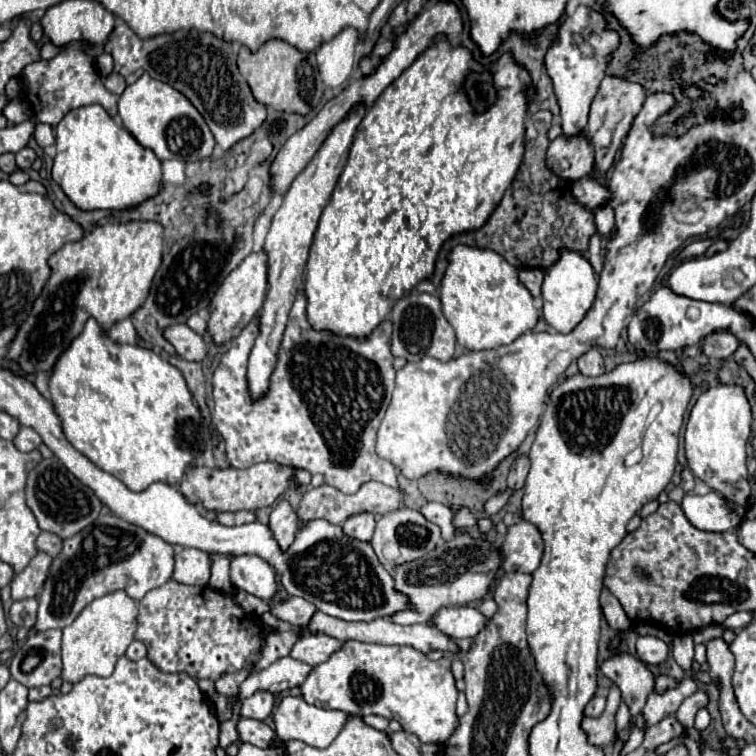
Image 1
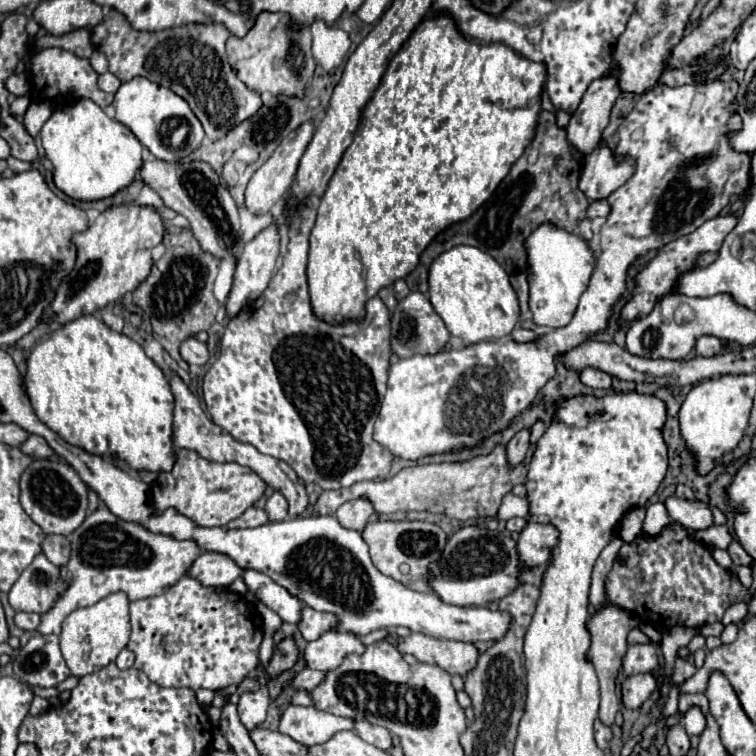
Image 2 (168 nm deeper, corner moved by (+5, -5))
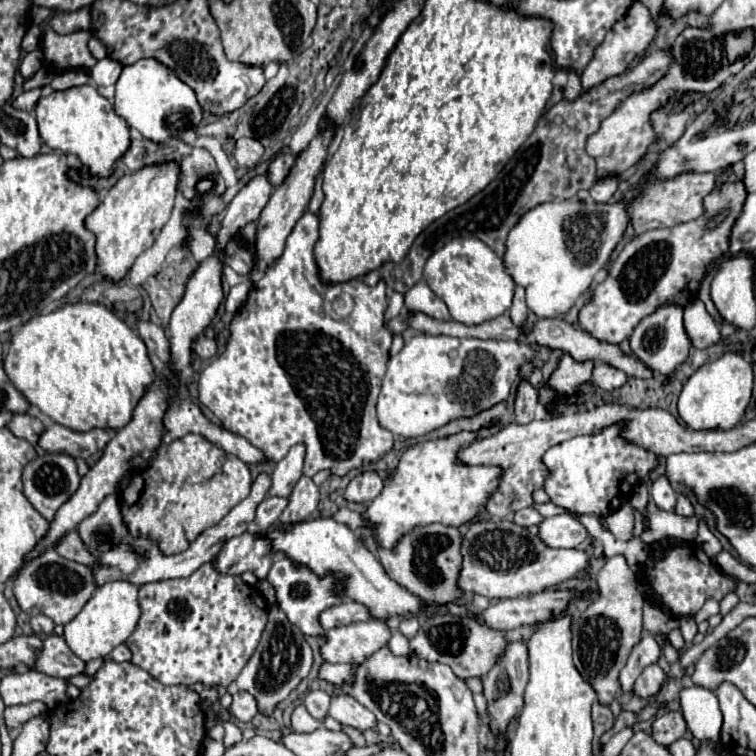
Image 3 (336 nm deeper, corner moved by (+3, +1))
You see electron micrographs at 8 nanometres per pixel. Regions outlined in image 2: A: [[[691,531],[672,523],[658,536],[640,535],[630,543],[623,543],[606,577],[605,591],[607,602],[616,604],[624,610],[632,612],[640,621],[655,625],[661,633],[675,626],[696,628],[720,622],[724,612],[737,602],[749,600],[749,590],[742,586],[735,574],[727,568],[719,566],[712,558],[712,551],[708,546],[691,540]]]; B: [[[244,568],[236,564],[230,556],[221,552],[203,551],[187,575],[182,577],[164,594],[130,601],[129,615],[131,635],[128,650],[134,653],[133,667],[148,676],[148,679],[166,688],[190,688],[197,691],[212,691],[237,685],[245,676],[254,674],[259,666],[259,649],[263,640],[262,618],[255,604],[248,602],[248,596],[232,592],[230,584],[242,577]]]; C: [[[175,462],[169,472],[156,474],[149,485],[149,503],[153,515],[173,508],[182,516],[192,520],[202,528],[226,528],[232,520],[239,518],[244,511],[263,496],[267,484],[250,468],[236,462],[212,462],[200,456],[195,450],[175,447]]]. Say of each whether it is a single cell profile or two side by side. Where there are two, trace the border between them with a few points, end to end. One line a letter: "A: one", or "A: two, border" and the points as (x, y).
A: one
B: two, border (186, 575), (195, 577), (207, 586), (229, 587)
C: one

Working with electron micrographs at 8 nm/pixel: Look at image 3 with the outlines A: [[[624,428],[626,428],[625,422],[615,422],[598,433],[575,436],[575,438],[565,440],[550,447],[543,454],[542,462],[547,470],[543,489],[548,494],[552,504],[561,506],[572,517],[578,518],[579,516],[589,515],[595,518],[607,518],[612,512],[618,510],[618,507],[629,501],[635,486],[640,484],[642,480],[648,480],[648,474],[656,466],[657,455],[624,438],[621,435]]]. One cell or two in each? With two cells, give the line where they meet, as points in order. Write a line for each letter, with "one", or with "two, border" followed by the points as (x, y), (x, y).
A: one

